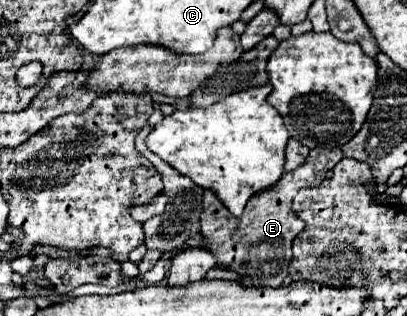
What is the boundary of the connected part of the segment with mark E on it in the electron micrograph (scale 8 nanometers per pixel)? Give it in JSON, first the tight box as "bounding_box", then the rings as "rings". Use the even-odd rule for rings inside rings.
{"bounding_box":[201,151,337,287],"rings":[[[311,151],[301,167],[285,173],[279,183],[275,183],[275,187],[251,197],[239,219],[231,217],[229,211],[219,203],[219,199],[215,199],[211,191],[207,191],[207,229],[201,229],[201,235],[205,237],[203,249],[215,255],[217,267],[235,271],[241,277],[237,283],[241,283],[243,287],[279,287],[289,275],[285,263],[291,261],[291,243],[295,235],[303,231],[303,221],[291,211],[291,201],[299,189],[319,187],[327,179],[327,171],[337,165],[313,163],[315,153],[317,151]],[[247,249],[251,249],[253,253],[245,253]],[[271,261],[279,261],[283,265],[263,265]]]}

